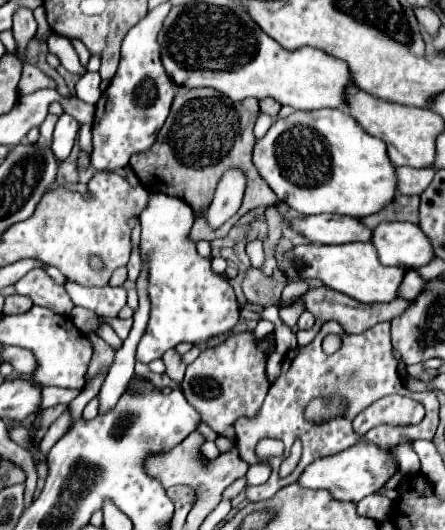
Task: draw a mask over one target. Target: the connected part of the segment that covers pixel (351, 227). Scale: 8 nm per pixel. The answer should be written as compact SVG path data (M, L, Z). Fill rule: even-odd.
M308 216L292 220L296 232L304 234L312 242L320 244L344 244L344 242L372 242L372 230L348 216Z

